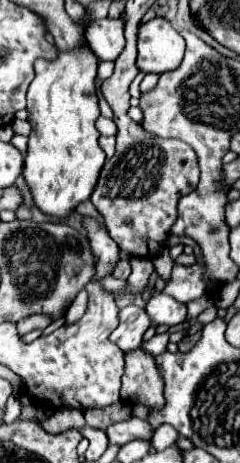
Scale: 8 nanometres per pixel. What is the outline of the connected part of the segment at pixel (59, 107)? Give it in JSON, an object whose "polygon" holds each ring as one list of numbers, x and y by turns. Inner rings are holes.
{"polygon":[[89,49,59,53,55,61,39,59,35,79,27,91,27,111,33,131,25,157,23,177,33,195,35,207,51,217,67,219,75,207,91,197,105,165,105,151,99,147,95,121,99,105,95,95,97,57]]}

